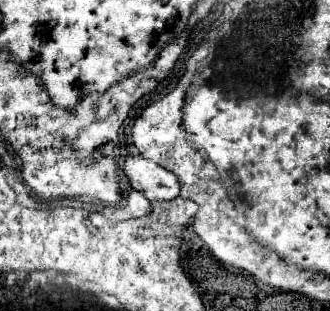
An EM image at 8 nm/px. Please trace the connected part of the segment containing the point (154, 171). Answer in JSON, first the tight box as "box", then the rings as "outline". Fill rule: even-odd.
{"box":[124,156,180,202],"outline":[[[142,156],[128,158],[124,164],[124,172],[130,178],[132,188],[138,188],[138,192],[142,192],[150,202],[172,200],[180,194],[176,176],[170,170],[166,170]],[[134,180],[138,180],[140,184],[134,184]]]}

